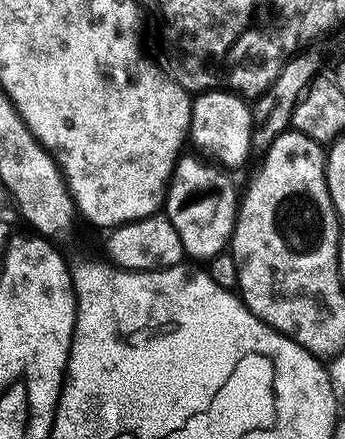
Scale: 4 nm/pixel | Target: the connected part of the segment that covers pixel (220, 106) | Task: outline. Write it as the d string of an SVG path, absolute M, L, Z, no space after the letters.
M217 89L199 92L192 100L191 125L189 140L205 158L220 164L223 168L242 164L248 153L251 154L252 128L254 115L247 105L249 103L236 92Z

